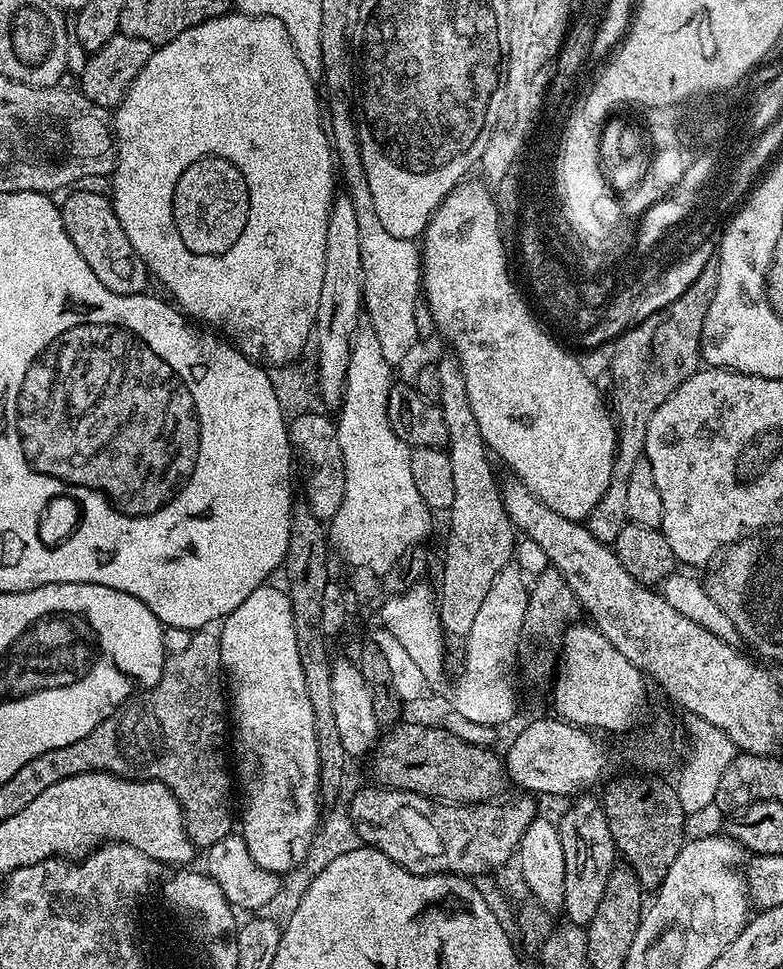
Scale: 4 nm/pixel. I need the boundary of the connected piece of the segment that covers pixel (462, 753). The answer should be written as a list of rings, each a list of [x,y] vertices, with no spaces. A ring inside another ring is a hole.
[[[397,723],[389,727],[381,735],[374,751],[371,753],[372,776],[377,785],[385,788],[396,788],[399,792],[413,792],[419,796],[427,796],[429,800],[445,804],[480,803],[487,800],[492,792],[497,792],[506,774],[503,761],[495,756],[491,747],[470,745],[450,733],[443,726],[431,728],[428,724]]]

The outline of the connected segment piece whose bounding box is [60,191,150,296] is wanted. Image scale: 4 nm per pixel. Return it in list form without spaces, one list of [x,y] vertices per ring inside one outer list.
[[[72,192],[62,200],[60,213],[66,226],[66,234],[70,234],[70,242],[78,246],[78,254],[86,258],[86,266],[94,270],[94,278],[119,296],[138,296],[150,284],[150,273],[145,268],[142,258],[130,246],[130,238],[126,238],[126,230],[122,230],[122,222],[118,222],[118,214],[112,209],[112,201],[107,195],[99,196],[96,192]]]

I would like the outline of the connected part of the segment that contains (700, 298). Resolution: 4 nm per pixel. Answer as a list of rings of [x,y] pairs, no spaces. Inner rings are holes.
[[[715,259],[706,262],[705,269],[678,299],[632,324],[611,345],[612,396],[616,398],[614,416],[618,421],[616,457],[610,470],[610,486],[606,486],[606,494],[602,494],[598,506],[594,506],[586,521],[590,534],[597,536],[604,544],[611,545],[616,541],[624,525],[629,523],[626,493],[630,470],[644,454],[646,426],[654,410],[658,410],[658,406],[662,406],[662,402],[666,402],[666,398],[670,398],[670,394],[674,394],[674,390],[678,390],[678,386],[682,386],[682,382],[686,382],[701,367],[702,322],[706,322],[706,310],[710,310],[710,302],[716,293],[719,273],[720,265]]]

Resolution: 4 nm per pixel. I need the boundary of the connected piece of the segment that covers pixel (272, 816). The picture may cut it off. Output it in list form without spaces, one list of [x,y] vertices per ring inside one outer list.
[[[271,583],[263,584],[238,610],[234,610],[229,616],[224,617],[218,628],[220,638],[220,653],[222,662],[220,667],[226,677],[226,688],[230,693],[230,720],[234,725],[234,740],[236,736],[236,752],[240,755],[240,765],[235,765],[234,776],[238,781],[238,792],[244,795],[244,829],[242,835],[246,842],[246,850],[250,850],[250,858],[262,866],[262,870],[270,870],[277,874],[285,874],[292,864],[300,860],[300,857],[310,846],[316,836],[318,825],[322,820],[322,797],[320,795],[320,763],[318,762],[318,742],[314,734],[314,706],[310,706],[310,694],[306,694],[306,674],[302,674],[302,662],[298,662],[298,638],[294,634],[294,610],[290,606],[290,598],[283,587],[272,588]]]

